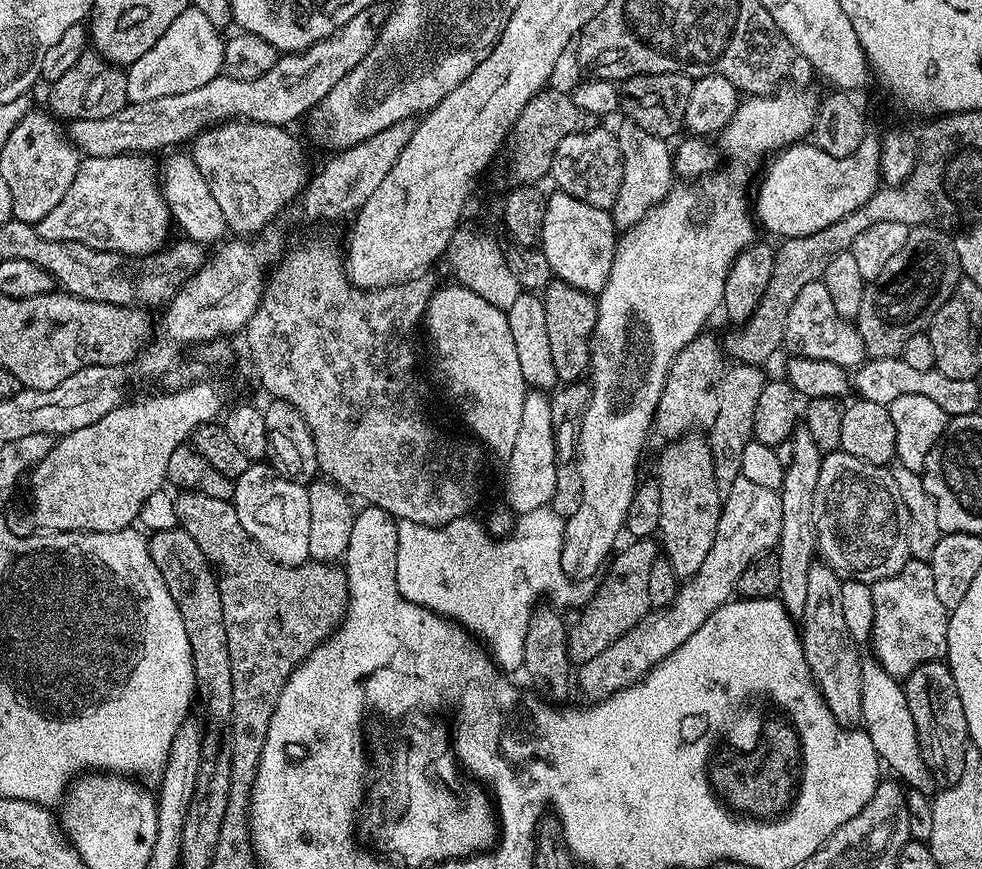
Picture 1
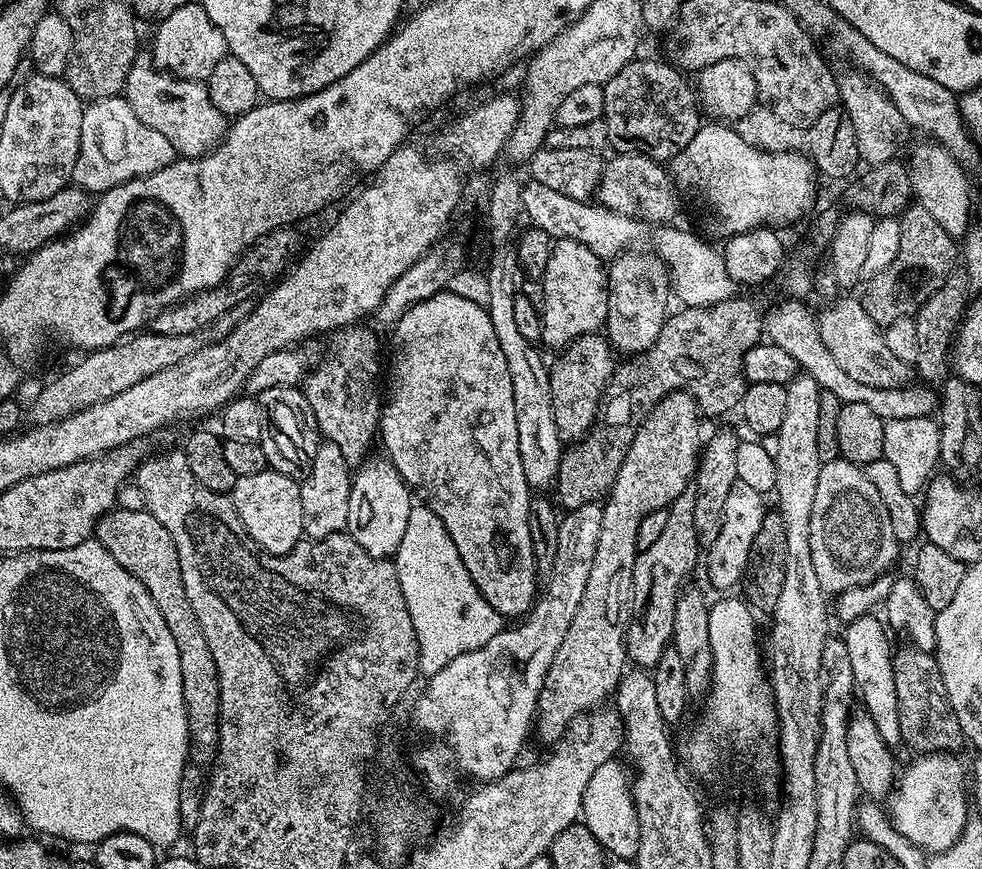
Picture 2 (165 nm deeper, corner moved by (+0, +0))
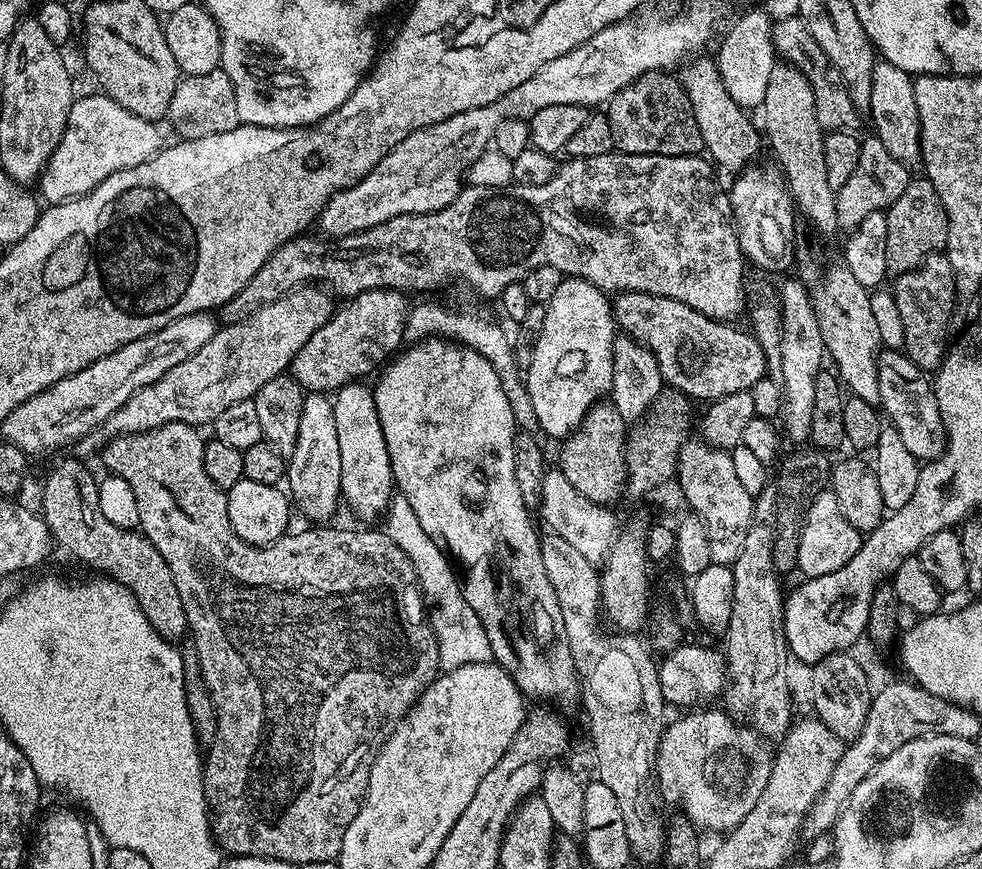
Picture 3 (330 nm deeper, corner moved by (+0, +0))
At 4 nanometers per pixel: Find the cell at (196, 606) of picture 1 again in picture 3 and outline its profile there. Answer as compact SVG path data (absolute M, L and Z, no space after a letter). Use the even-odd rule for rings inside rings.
M64 460L54 465L44 480L44 497L38 508L53 541L82 563L98 568L102 571L99 573L107 574L115 583L130 589L142 614L146 614L146 622L154 626L163 640L183 641L188 632L188 619L186 610L182 610L182 598L178 598L178 586L174 586L170 566L143 534L130 528L119 528L102 514L97 485L88 484L88 472L79 464L81 461L76 460Z

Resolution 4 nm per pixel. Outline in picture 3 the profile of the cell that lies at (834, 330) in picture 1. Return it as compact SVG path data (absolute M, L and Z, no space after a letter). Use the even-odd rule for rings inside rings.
M900 350L881 351L876 357L876 369L883 415L892 419L889 420L891 427L898 430L906 450L910 450L910 454L921 462L938 459L944 453L948 434L944 431L933 381L924 377L927 376L925 369L918 367Z

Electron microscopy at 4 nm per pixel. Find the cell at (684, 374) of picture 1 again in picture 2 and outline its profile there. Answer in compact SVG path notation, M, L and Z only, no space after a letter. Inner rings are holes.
M687 390L672 392L638 426L638 434L634 434L634 442L630 442L630 450L626 450L626 458L622 462L622 470L618 470L618 478L614 478L612 490L603 503L602 530L599 534L598 550L594 552L594 562L590 568L590 579L586 582L586 594L582 594L582 602L574 613L574 622L570 622L570 630L566 630L566 638L562 638L562 646L558 646L558 654L554 654L554 662L550 662L550 670L544 679L540 697L536 703L534 717L535 735L540 735L544 744L556 746L563 741L564 735L572 721L577 720L593 710L599 709L604 699L611 697L620 685L620 678L626 671L626 649L624 639L628 636L628 626L633 623L634 613L638 608L636 591L634 590L634 562L638 546L638 526L642 518L650 514L650 510L667 508L692 483L702 453L700 440L700 420L702 413L696 405L696 397Z

